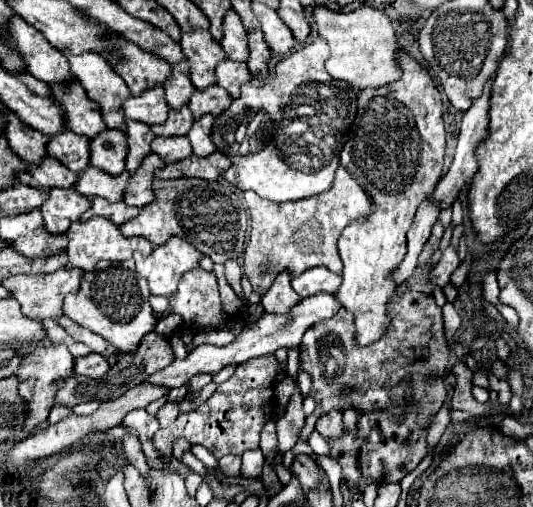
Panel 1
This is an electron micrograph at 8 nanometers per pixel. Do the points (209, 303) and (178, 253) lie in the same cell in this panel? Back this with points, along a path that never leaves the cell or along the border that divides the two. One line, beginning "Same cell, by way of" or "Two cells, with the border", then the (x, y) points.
Two cells, with the border (167, 297), (169, 297), (176, 290), (180, 277), (187, 270), (192, 270), (194, 267), (199, 267)

